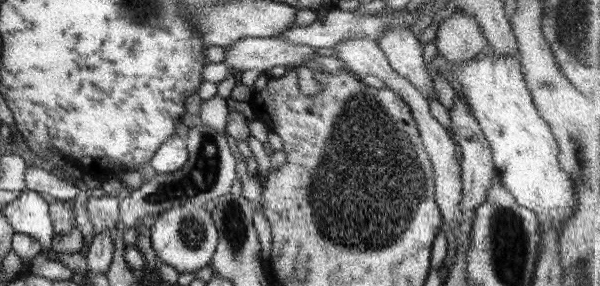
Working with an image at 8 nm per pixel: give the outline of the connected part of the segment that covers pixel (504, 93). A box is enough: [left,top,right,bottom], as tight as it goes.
[427,51,577,230]

